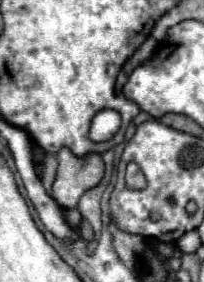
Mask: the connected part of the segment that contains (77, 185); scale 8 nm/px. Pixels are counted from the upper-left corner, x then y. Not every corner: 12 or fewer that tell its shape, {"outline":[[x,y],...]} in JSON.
{"outline":[[58,151],[52,197],[70,209],[104,177],[100,155]]}

